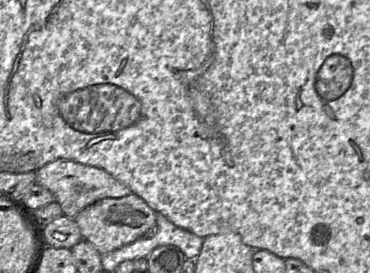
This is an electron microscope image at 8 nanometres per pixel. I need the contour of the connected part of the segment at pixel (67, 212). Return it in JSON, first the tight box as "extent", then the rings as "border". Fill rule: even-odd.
{"extent":[35,159,132,218],"border":[[[57,159],[35,171],[36,184],[48,189],[62,208],[63,215],[74,218],[80,211],[104,198],[120,198],[132,193],[131,189],[102,168]]]}

